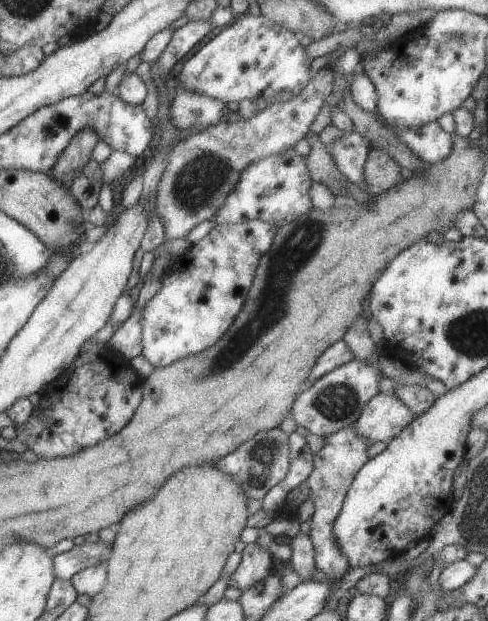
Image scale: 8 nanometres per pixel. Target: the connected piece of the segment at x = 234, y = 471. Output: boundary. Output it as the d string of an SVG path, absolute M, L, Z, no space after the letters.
M279 426L257 432L249 440L239 444L235 450L231 450L229 454L217 460L215 466L219 468L219 472L227 474L229 478L233 478L243 488L245 498L261 500L267 494L267 491L278 482L281 482L288 473L288 435L281 431Z

